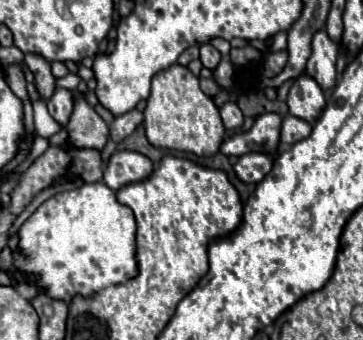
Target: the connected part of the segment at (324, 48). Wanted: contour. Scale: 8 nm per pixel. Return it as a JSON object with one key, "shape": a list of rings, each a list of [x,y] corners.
{"shape":[[[322,29],[312,39],[312,55],[306,65],[306,75],[310,75],[324,91],[332,91],[336,85],[336,57],[338,45]]]}

